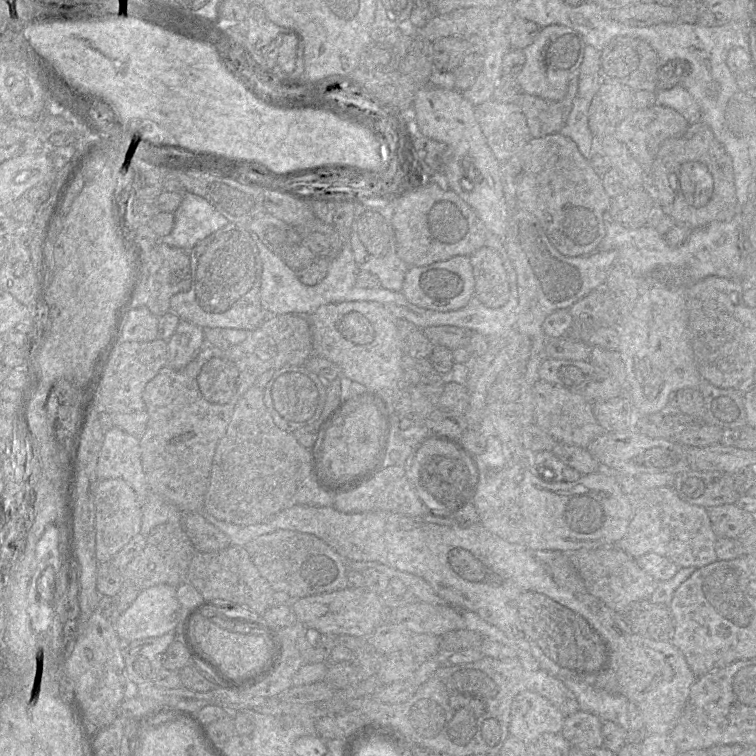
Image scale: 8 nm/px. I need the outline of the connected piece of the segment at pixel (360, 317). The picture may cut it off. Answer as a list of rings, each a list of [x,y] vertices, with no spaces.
[[[345,301],[320,306],[307,316],[313,342],[313,355],[326,358],[341,370],[341,377],[364,385],[367,389],[384,393],[394,392],[402,385],[404,369],[401,360],[404,355],[397,320],[381,303],[375,301]]]

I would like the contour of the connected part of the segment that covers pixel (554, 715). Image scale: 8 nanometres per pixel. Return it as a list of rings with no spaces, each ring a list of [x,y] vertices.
[[[525,689],[512,702],[509,734],[528,744],[543,733],[561,733],[565,718],[548,699]]]

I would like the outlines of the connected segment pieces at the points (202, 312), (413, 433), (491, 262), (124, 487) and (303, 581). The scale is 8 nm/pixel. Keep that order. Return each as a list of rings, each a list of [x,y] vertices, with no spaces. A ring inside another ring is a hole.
[[[230,222],[222,229],[216,231],[215,233],[197,243],[189,251],[189,257],[192,274],[192,284],[187,291],[177,293],[170,299],[170,311],[176,313],[181,320],[188,321],[201,328],[235,328],[251,331],[257,328],[266,319],[266,312],[264,311],[260,302],[260,286],[263,270],[262,260],[257,245],[252,239],[251,232],[246,226],[235,225]]]
[[[395,414],[383,467],[394,465],[404,467],[408,458],[429,434],[429,430],[423,423],[415,423],[415,425],[402,430],[399,428],[398,422],[398,414]]]
[[[483,246],[470,255],[475,279],[475,295],[488,307],[499,308],[510,297],[504,253]]]
[[[123,479],[98,480],[94,495],[95,553],[99,563],[112,558],[137,534],[140,534],[142,513],[133,488]]]
[[[276,530],[255,538],[244,548],[274,591],[284,592],[292,599],[349,587],[347,560],[314,535],[291,530]]]

